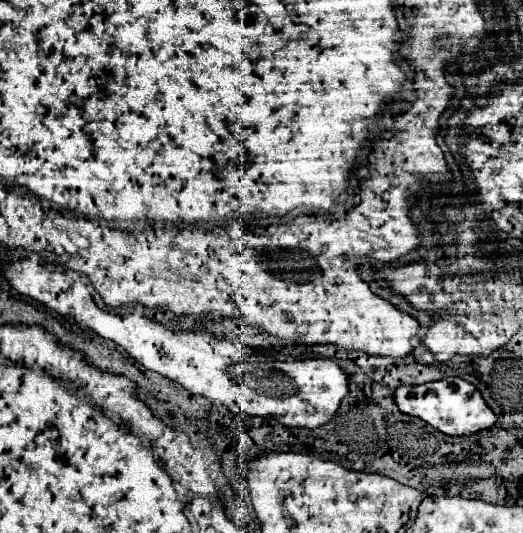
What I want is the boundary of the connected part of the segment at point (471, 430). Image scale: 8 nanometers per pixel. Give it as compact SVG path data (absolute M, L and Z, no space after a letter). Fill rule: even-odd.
M452 376L418 386L398 386L394 392L394 402L402 414L422 418L426 424L448 436L470 436L490 428L496 422L494 412L486 406L480 392L470 382Z

